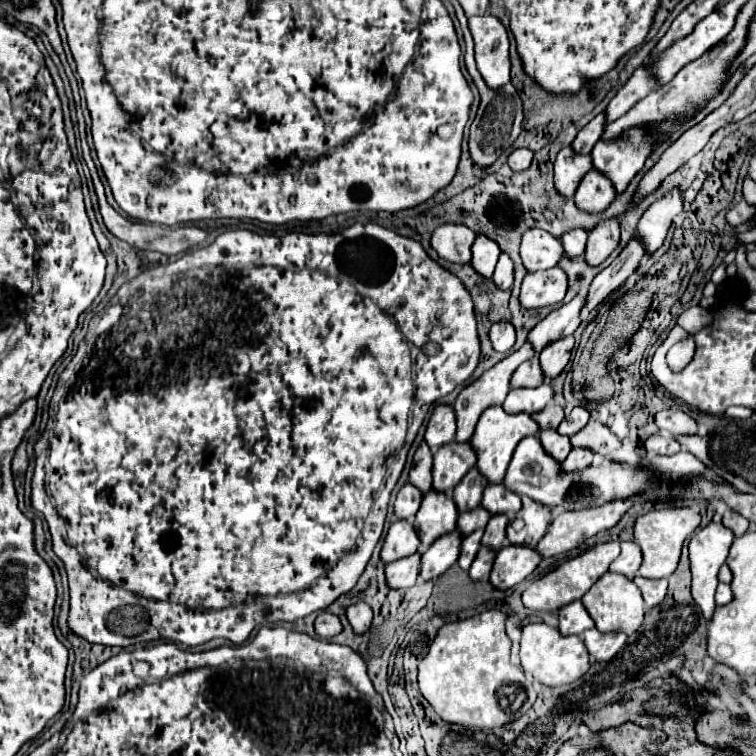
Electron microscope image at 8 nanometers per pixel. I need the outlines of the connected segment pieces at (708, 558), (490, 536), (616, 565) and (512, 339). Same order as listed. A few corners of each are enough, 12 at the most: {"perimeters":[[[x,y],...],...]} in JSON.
{"perimeters":[[[710,523],[690,539],[692,597],[710,621],[734,533]],[[506,515],[492,517],[486,525],[482,545],[496,551],[506,541]],[[622,543],[622,553],[610,571],[634,579],[642,565],[636,543]],[[498,321],[490,329],[496,351],[506,353],[516,343],[510,321]]]}

